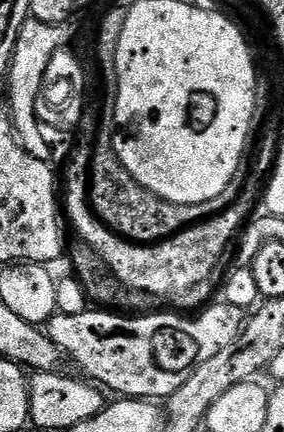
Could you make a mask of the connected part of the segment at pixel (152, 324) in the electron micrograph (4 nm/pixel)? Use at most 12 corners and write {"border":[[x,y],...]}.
{"border":[[246,311],[58,312],[47,333],[86,379],[167,400]]}

